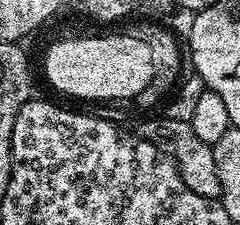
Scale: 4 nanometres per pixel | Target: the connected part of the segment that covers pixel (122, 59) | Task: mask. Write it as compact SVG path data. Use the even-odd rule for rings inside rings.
M98 34L95 38L62 38L59 42L54 42L46 50L46 78L62 94L67 94L70 98L126 98L133 100L144 88L148 88L148 80L152 80L152 48L145 37L137 38L134 34Z

